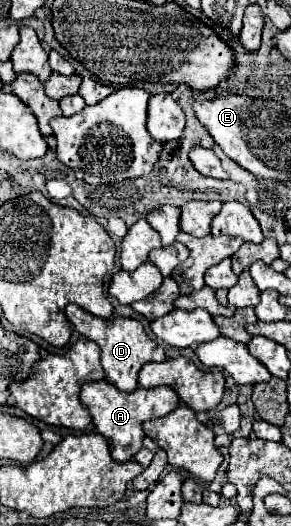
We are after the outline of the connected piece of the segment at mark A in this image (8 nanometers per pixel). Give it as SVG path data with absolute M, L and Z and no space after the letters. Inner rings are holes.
M95 381L95 383L85 383L79 393L81 403L87 407L95 431L101 433L111 449L111 457L117 463L127 463L131 461L137 451L141 449L141 441L145 437L141 425L147 419L157 419L163 415L169 415L175 407L179 407L179 397L171 387L155 387L155 389L137 389L133 393L121 393L111 385L109 381Z

